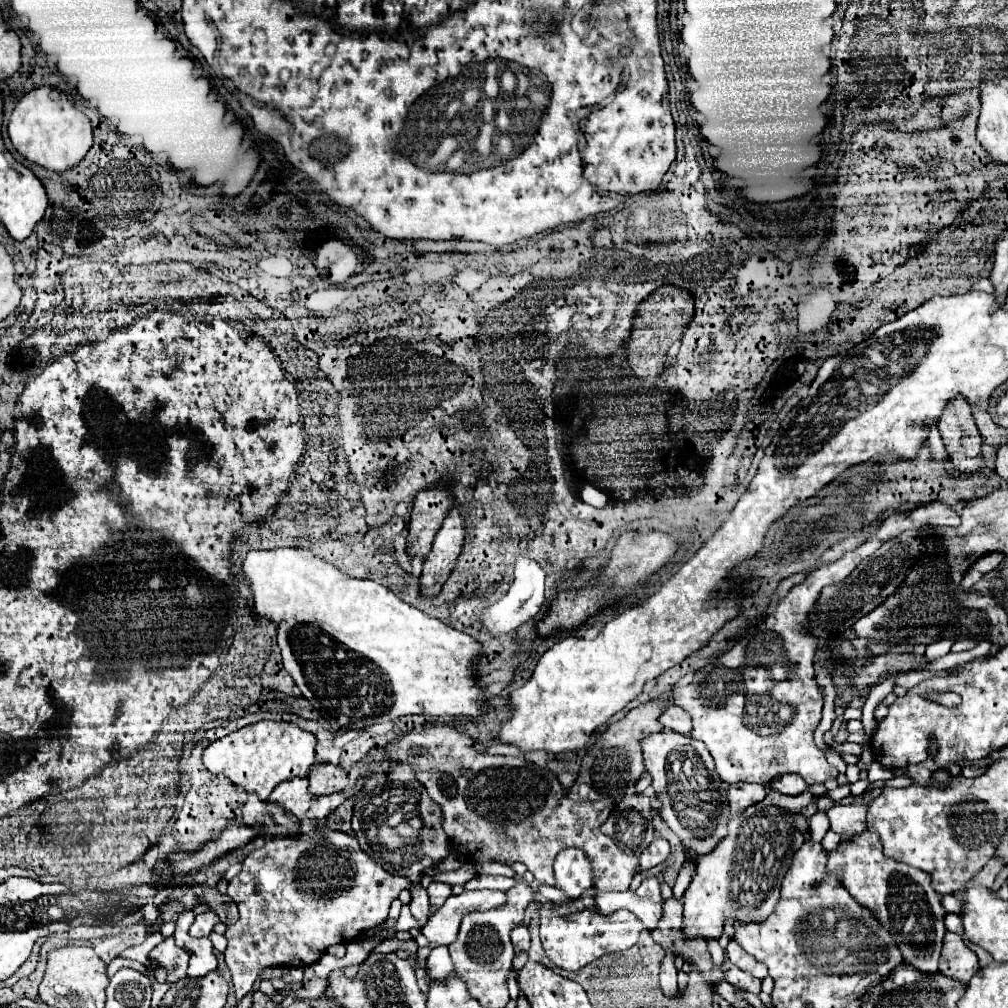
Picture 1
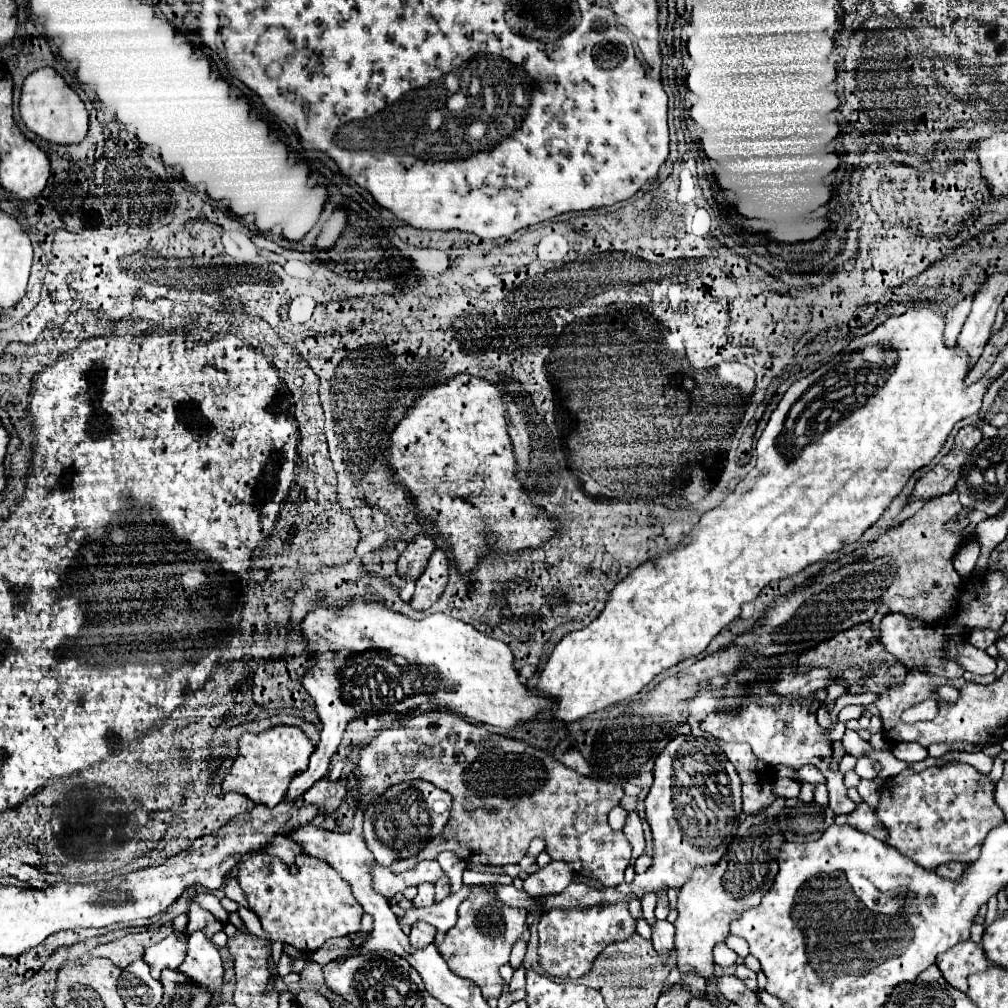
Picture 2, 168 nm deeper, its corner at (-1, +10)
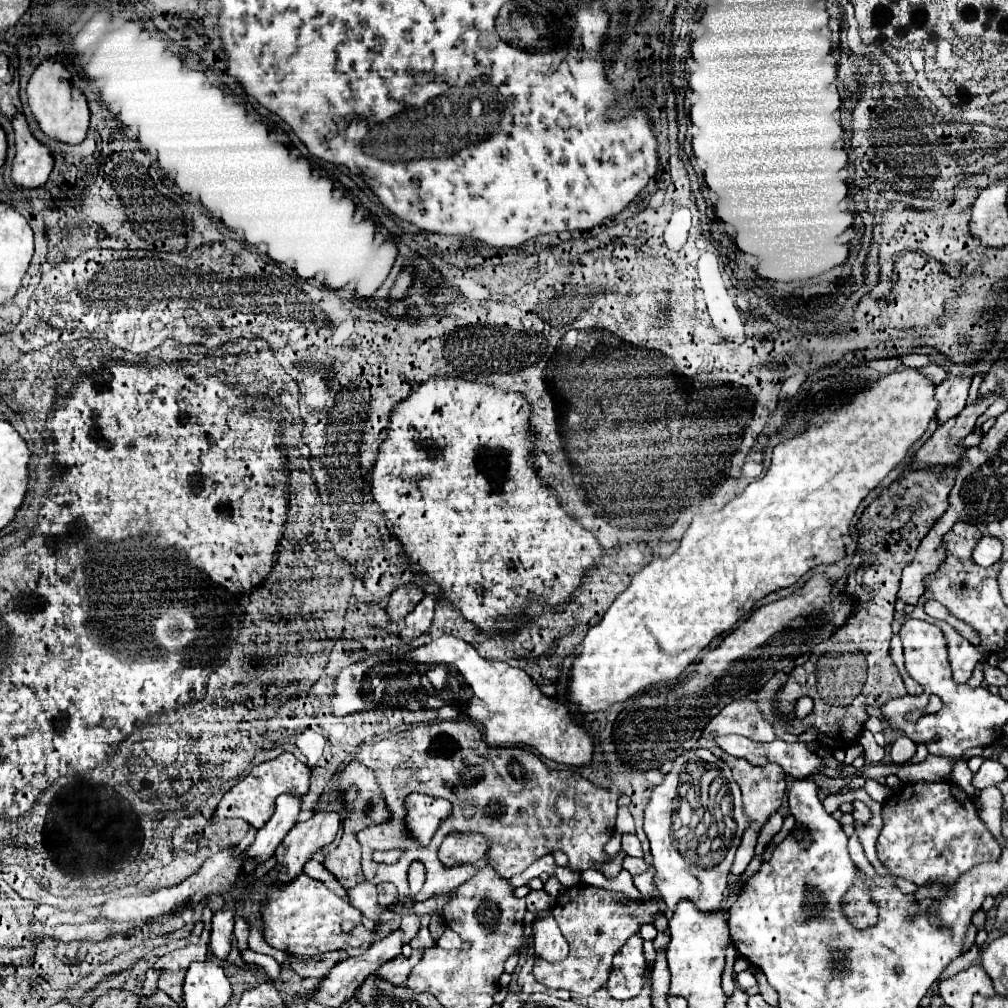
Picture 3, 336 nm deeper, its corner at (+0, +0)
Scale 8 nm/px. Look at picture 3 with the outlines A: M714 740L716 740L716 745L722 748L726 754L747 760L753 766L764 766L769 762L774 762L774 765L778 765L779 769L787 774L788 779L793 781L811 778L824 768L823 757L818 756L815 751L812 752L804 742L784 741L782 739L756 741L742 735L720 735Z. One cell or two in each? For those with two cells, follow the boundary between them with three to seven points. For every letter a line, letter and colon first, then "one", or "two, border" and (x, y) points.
A: one

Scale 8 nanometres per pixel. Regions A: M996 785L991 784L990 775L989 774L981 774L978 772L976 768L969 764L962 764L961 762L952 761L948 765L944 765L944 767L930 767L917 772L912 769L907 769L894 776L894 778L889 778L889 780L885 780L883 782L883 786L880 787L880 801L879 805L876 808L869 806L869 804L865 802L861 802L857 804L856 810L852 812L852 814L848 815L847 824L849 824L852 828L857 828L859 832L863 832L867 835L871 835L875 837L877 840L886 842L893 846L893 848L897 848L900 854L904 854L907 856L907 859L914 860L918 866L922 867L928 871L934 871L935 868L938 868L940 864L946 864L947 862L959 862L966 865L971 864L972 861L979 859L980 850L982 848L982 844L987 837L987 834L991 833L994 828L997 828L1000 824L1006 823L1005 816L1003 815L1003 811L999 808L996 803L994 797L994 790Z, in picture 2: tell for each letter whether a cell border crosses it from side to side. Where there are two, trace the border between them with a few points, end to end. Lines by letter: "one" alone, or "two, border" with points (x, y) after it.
A: two, border (876, 808), (874, 810), (875, 815), (887, 830), (886, 841)

